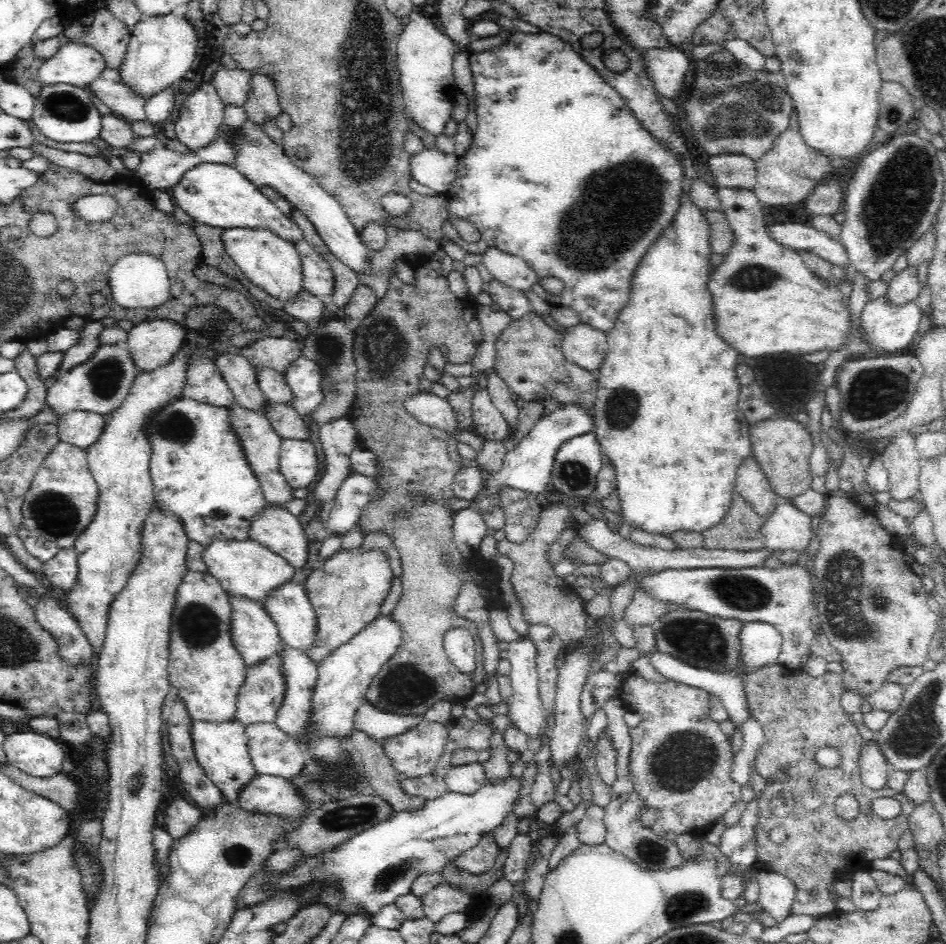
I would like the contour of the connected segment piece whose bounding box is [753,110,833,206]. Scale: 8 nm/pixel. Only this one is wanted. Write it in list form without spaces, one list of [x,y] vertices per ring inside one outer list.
[[[795,110],[790,114],[789,127],[774,140],[772,148],[755,162],[755,167],[757,173],[753,191],[763,206],[786,206],[804,201],[833,169],[828,157],[819,156],[805,145]]]

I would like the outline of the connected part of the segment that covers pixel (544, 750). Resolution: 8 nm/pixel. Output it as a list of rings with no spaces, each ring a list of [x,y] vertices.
[[[544,740],[542,748],[540,748],[540,753],[534,756],[536,776],[531,789],[531,798],[537,809],[540,809],[547,802],[554,802],[554,794],[557,791],[552,781],[552,772],[550,772],[549,750],[548,744]]]

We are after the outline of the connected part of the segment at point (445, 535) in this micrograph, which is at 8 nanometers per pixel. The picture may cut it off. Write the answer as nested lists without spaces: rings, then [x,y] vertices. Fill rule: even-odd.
[[[417,254],[416,256],[402,256],[400,259],[397,259],[395,263],[392,264],[392,272],[390,272],[390,278],[388,278],[388,290],[386,290],[386,294],[384,294],[382,298],[379,298],[374,303],[374,308],[372,308],[372,310],[370,310],[370,312],[368,312],[368,314],[366,314],[366,316],[360,320],[358,328],[354,330],[352,350],[353,357],[355,358],[355,364],[357,365],[355,376],[357,390],[354,403],[352,403],[350,412],[347,414],[347,419],[357,434],[358,448],[367,450],[367,452],[373,456],[373,464],[375,464],[375,476],[372,478],[373,486],[375,486],[375,492],[381,490],[375,499],[370,499],[366,503],[366,506],[363,506],[363,512],[357,524],[358,531],[360,531],[360,535],[362,535],[362,537],[368,537],[372,534],[386,535],[386,537],[390,539],[393,548],[397,550],[402,567],[402,580],[400,580],[402,594],[400,594],[400,600],[398,600],[398,604],[396,604],[394,611],[389,615],[393,624],[399,628],[400,642],[396,647],[395,653],[381,666],[378,674],[376,674],[376,676],[374,676],[372,679],[372,682],[366,691],[365,699],[372,701],[372,703],[376,704],[376,706],[380,708],[388,709],[392,712],[398,712],[400,714],[423,713],[426,712],[426,710],[430,708],[430,705],[434,704],[434,702],[437,700],[446,700],[450,701],[451,703],[456,703],[458,701],[465,701],[470,695],[474,693],[474,687],[476,684],[482,683],[482,672],[480,672],[478,664],[475,664],[474,672],[462,673],[462,671],[460,671],[460,669],[458,669],[454,663],[450,662],[443,645],[443,636],[450,627],[467,628],[473,636],[476,652],[481,654],[482,643],[478,635],[478,629],[477,626],[473,623],[470,623],[469,620],[453,616],[453,614],[449,612],[449,608],[451,607],[452,601],[459,593],[460,588],[462,588],[462,584],[466,584],[466,582],[471,582],[471,584],[475,584],[477,588],[479,588],[480,596],[485,600],[488,608],[496,606],[502,595],[501,589],[499,587],[499,577],[495,571],[495,562],[490,561],[490,559],[486,559],[484,555],[466,555],[460,551],[458,547],[456,547],[456,543],[454,542],[453,518],[456,514],[456,509],[452,509],[452,507],[450,507],[450,502],[452,502],[454,498],[457,498],[457,496],[454,494],[454,491],[451,488],[451,484],[456,474],[458,474],[458,471],[462,468],[462,465],[460,465],[458,462],[454,462],[453,459],[450,459],[450,456],[448,455],[448,443],[446,443],[444,440],[436,438],[436,436],[432,436],[430,427],[426,426],[424,423],[421,423],[416,417],[414,417],[414,415],[412,415],[412,413],[410,413],[410,411],[408,411],[408,409],[406,409],[407,401],[410,401],[412,398],[423,394],[422,388],[420,388],[420,382],[422,382],[424,368],[426,368],[428,356],[430,356],[430,352],[432,352],[432,350],[439,351],[442,350],[442,348],[446,348],[446,356],[444,356],[443,359],[446,362],[451,362],[452,364],[470,362],[472,358],[474,358],[474,355],[477,351],[477,348],[474,347],[474,339],[472,338],[472,334],[470,333],[470,330],[468,330],[468,324],[472,322],[473,318],[476,319],[477,316],[474,306],[470,303],[469,300],[456,298],[456,296],[454,296],[454,294],[452,294],[450,291],[448,280],[438,275],[438,272],[436,272],[436,270],[434,270],[434,268],[428,264],[428,260],[429,258],[426,258],[424,254]],[[398,260],[407,260],[407,262],[409,262],[409,264],[415,268],[414,272],[412,272],[412,279],[414,279],[412,284],[407,284],[407,282],[403,282],[403,280],[399,278],[399,272],[397,272],[397,267],[399,264],[396,264]]]

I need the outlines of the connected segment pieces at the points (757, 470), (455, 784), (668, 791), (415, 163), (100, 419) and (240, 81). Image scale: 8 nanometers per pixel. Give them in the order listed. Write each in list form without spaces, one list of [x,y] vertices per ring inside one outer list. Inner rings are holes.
[[[751,456],[739,466],[735,490],[764,519],[770,518],[780,501],[780,496],[772,490],[760,465]]]
[[[483,764],[452,766],[445,776],[448,793],[476,795],[487,784],[486,775]]]
[[[635,674],[623,682],[622,688],[619,690],[618,698],[624,703],[623,707],[626,710],[638,712],[642,720],[639,726],[629,728],[630,737],[632,738],[632,750],[630,750],[630,758],[628,758],[628,775],[632,781],[636,795],[642,801],[642,809],[656,810],[656,814],[658,814],[656,820],[654,820],[654,824],[649,826],[649,829],[660,837],[663,837],[667,832],[672,832],[676,836],[678,834],[701,836],[705,829],[712,826],[713,822],[716,822],[716,818],[723,816],[728,810],[734,808],[735,804],[738,804],[742,800],[740,786],[736,786],[736,784],[730,781],[730,766],[734,762],[735,755],[732,753],[730,738],[722,732],[719,724],[708,716],[712,695],[705,690],[694,688],[681,682],[650,682],[650,680],[646,680],[642,676]]]
[[[422,148],[422,152],[409,156],[411,178],[418,184],[432,188],[438,194],[446,193],[456,179],[459,158],[438,148]]]
[[[76,410],[56,422],[60,440],[82,450],[91,448],[102,436],[107,417],[92,412]]]
[[[222,66],[214,72],[211,83],[224,104],[242,105],[250,92],[250,78],[252,74],[247,70]]]

